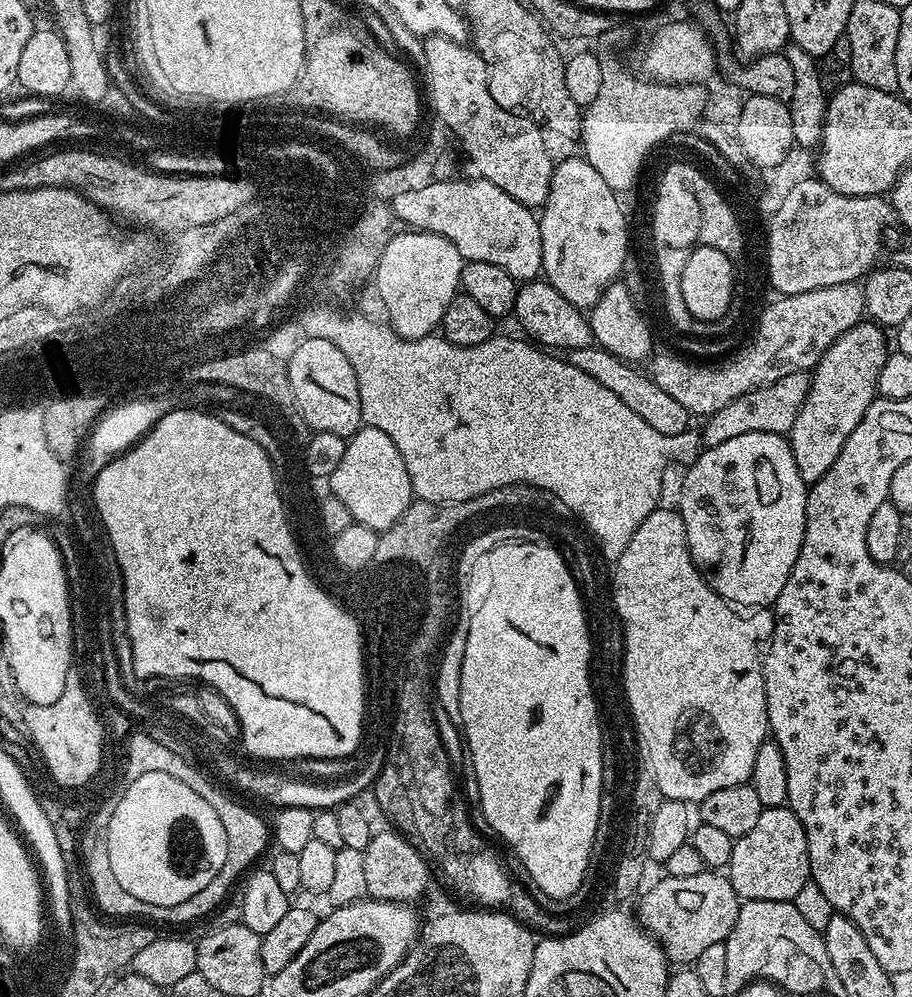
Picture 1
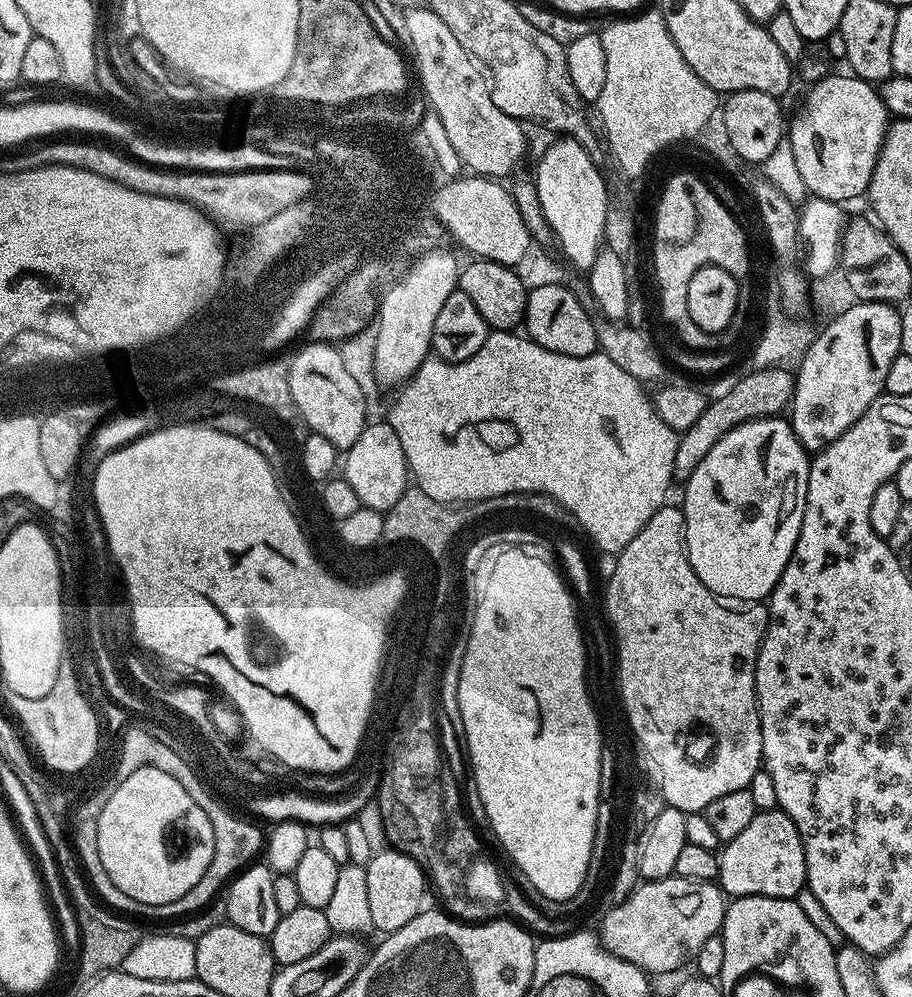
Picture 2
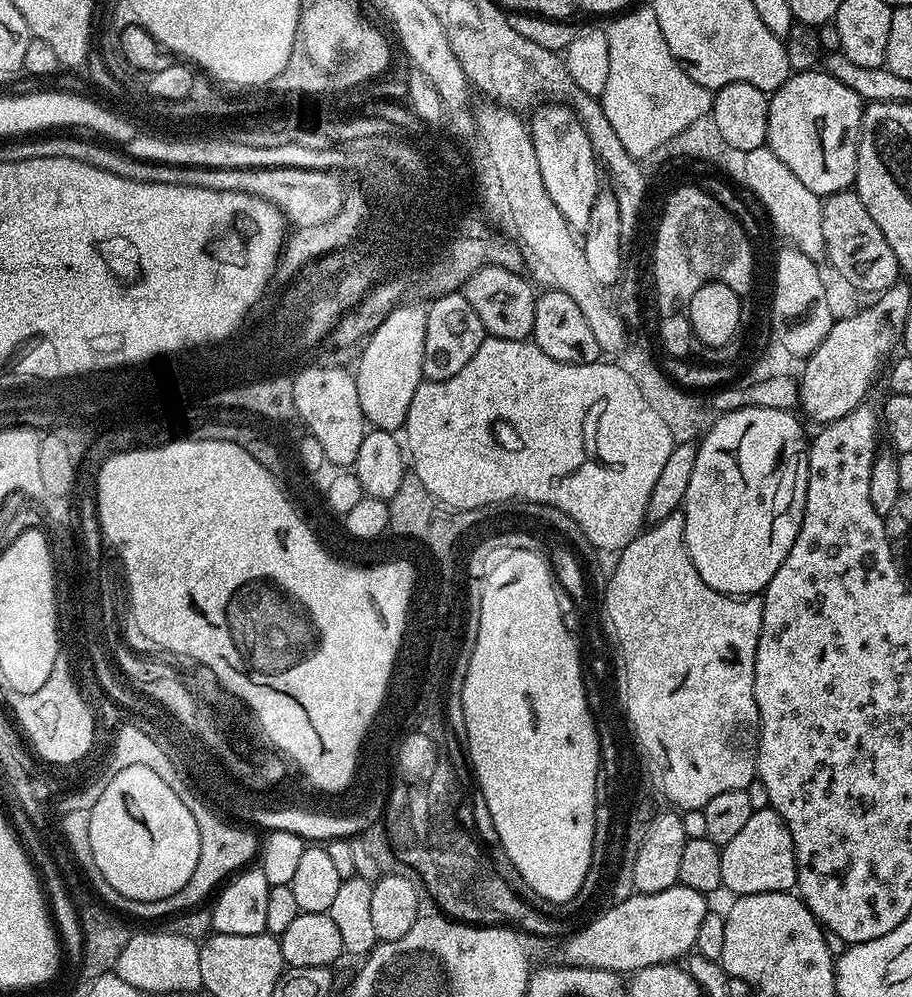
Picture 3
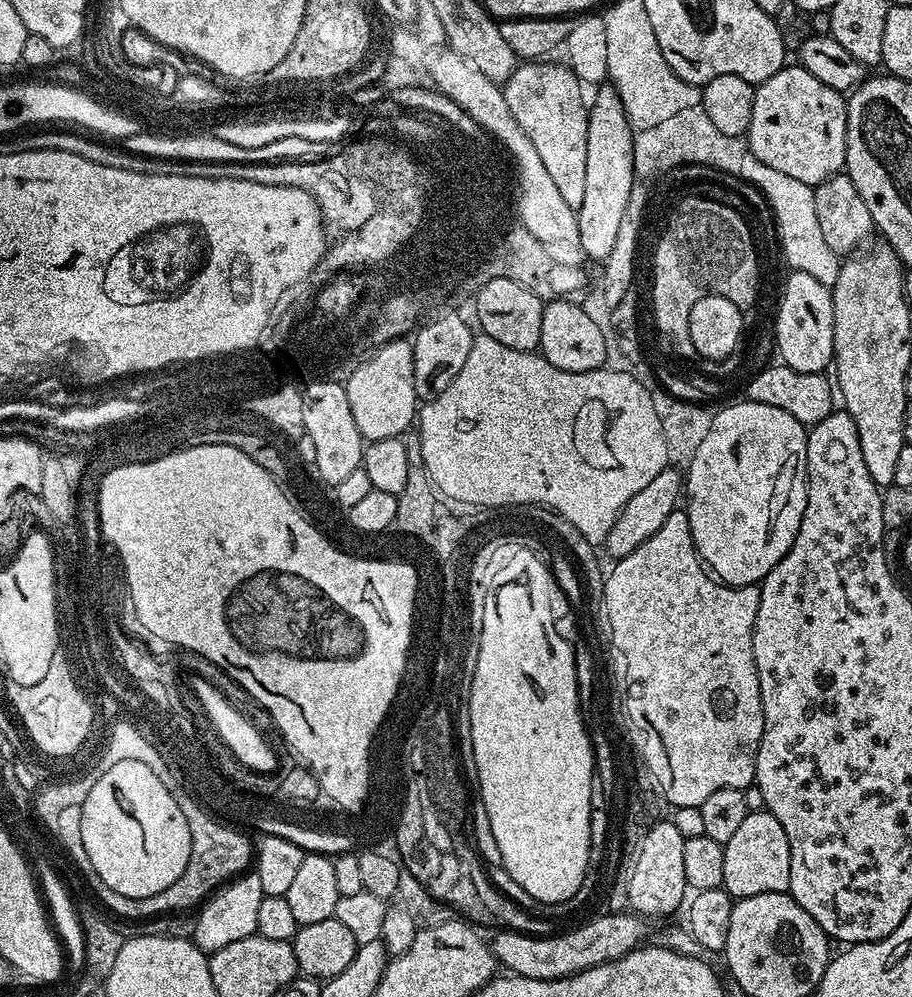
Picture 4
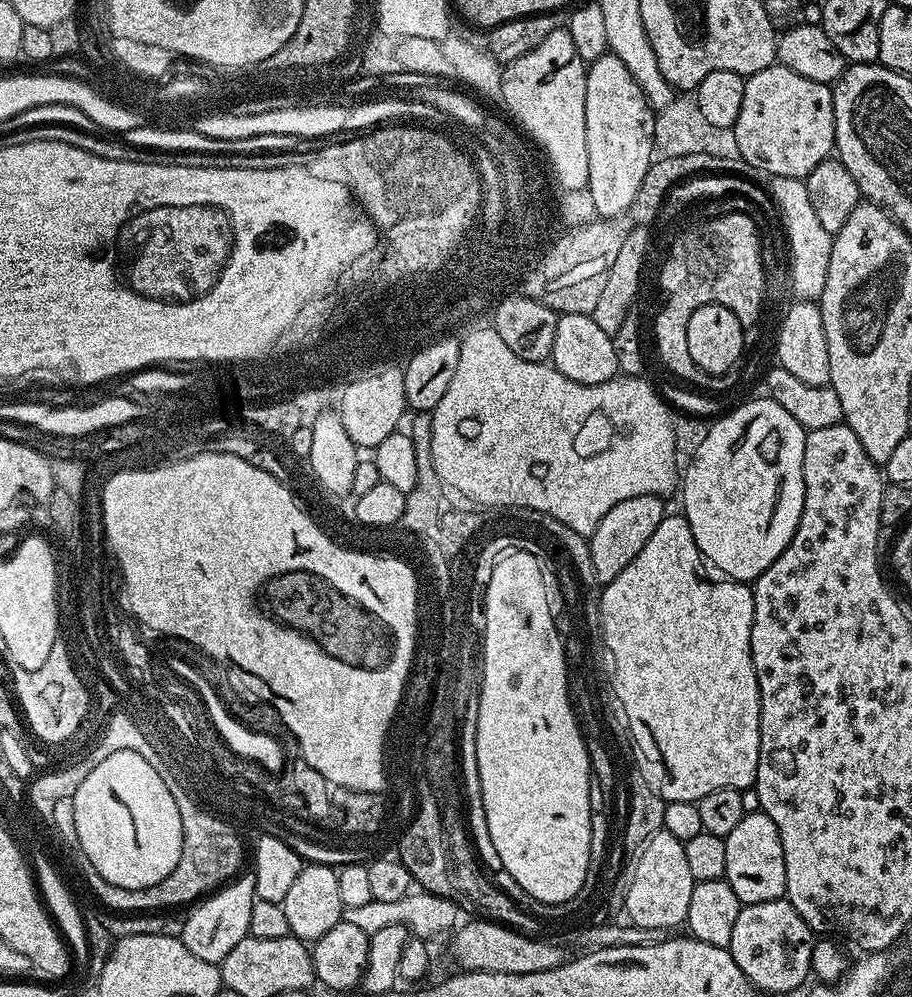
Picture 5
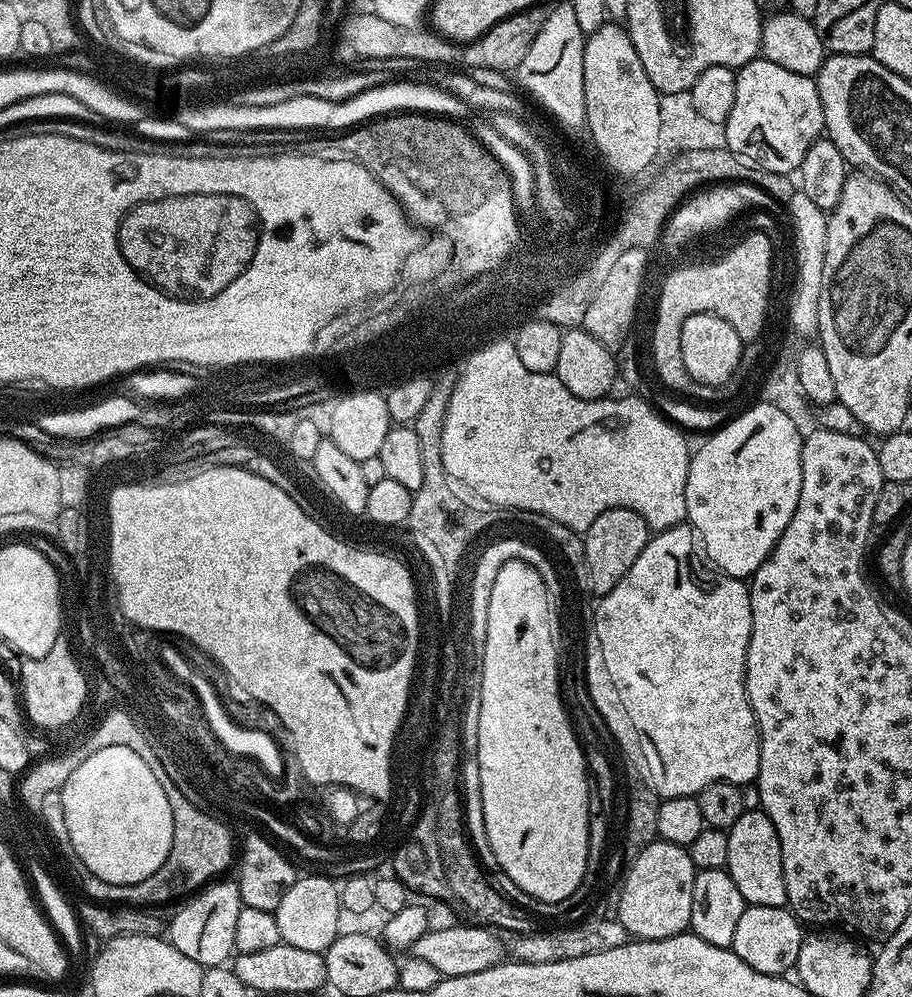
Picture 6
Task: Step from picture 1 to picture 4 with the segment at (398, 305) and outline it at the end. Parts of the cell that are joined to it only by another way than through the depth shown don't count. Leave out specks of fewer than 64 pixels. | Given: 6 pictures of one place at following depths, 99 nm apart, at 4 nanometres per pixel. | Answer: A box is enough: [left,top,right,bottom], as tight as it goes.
[347,339,418,441]

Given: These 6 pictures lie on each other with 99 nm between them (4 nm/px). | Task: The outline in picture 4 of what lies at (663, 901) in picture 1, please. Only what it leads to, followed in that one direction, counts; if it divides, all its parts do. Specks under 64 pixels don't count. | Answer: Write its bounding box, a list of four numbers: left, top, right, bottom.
[490,910,645,980]

